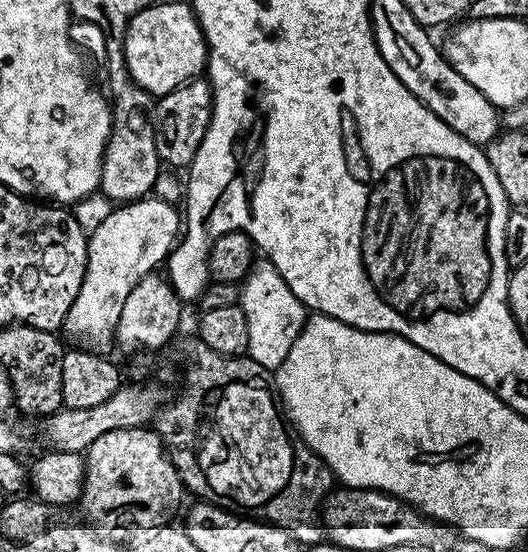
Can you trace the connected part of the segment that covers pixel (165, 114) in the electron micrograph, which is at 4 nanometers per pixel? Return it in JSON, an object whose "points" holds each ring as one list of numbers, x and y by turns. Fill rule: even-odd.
{"points":[[206,79,185,81,171,93,157,98,154,106,154,134,156,135,156,151,163,162,166,161,171,170,185,170,196,159,196,151,200,151,200,143,210,126,214,114,214,92]]}

